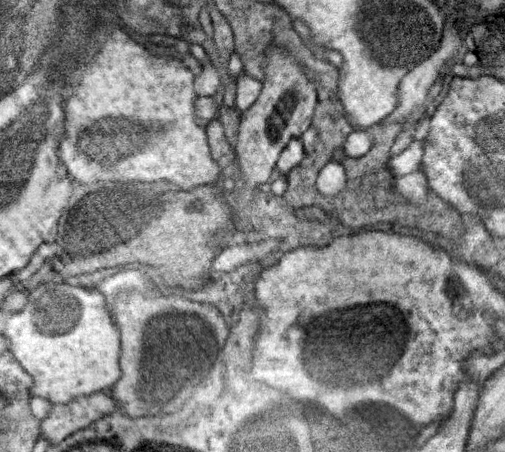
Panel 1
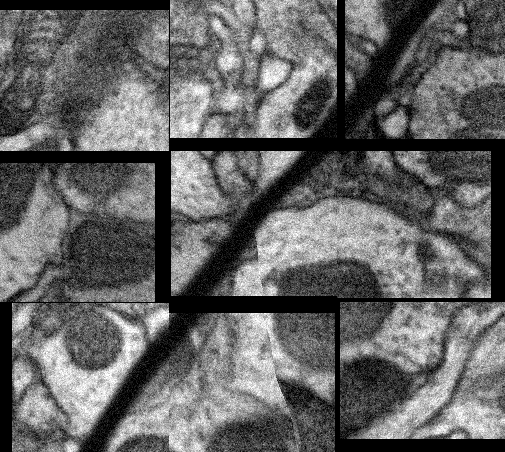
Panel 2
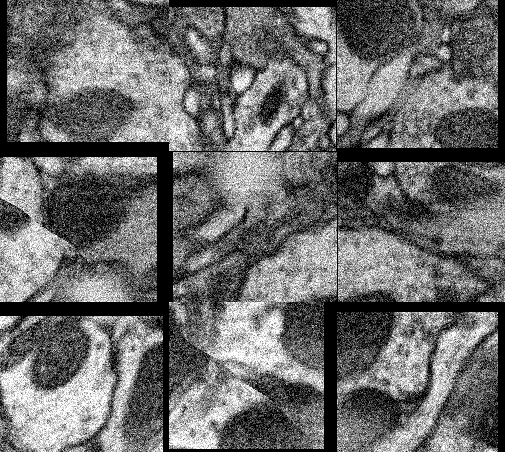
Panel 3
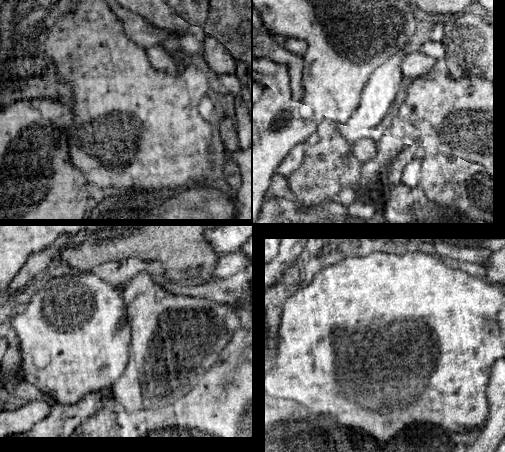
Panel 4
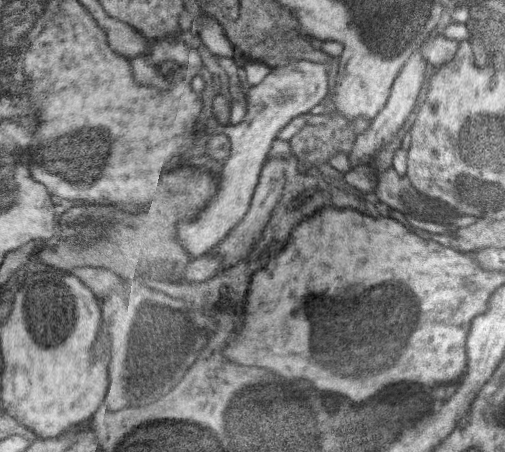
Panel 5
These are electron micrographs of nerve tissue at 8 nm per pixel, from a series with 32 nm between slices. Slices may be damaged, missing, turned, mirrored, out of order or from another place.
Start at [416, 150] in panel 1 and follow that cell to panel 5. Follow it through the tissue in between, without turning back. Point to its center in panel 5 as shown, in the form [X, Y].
[400, 166]

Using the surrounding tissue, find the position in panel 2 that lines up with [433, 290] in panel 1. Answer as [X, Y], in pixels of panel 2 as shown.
[405, 253]

